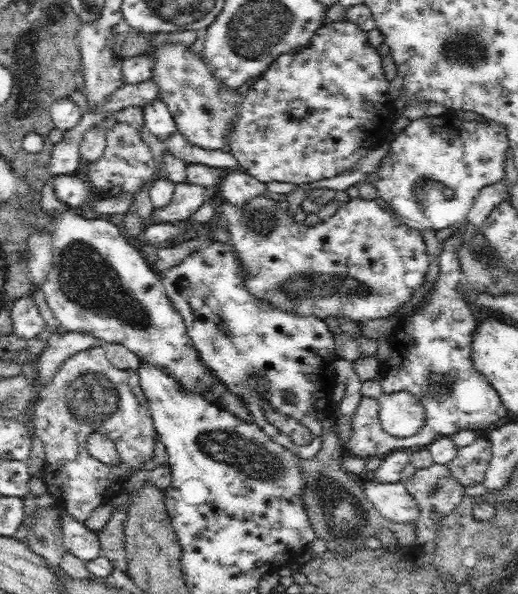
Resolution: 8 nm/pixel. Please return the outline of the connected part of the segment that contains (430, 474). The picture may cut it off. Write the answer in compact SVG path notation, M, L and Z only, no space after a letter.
M435 462L427 468L417 469L404 485L419 505L419 517L414 521L416 523L416 542L424 545L426 549L432 550L435 547L437 536L437 522L453 512L453 509L460 504L465 496L465 486L452 478L448 465Z

